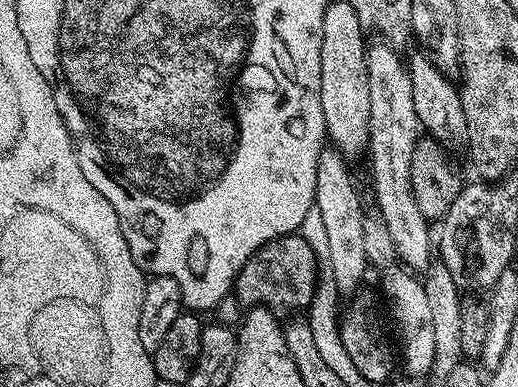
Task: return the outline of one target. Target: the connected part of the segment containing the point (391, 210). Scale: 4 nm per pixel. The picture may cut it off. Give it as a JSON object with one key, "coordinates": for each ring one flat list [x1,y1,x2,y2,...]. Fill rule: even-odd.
{"coordinates":[[376,39,367,46,368,50,368,74,370,75,370,135,368,136,368,147,366,150,367,160,372,160,372,193,376,196,376,205,380,208,378,213,379,220,383,221,386,231,390,231,390,239,396,248,396,256,409,270,424,271,434,261,434,233,428,230,430,221,423,217,422,212,419,211,418,203,415,202,414,191,411,189,411,159,414,156,414,151,417,143,422,138,422,130,420,128,420,120,418,119,418,111,414,111,414,91,412,90,412,80,408,74,405,58,399,57,397,46,389,45,383,39]]}

